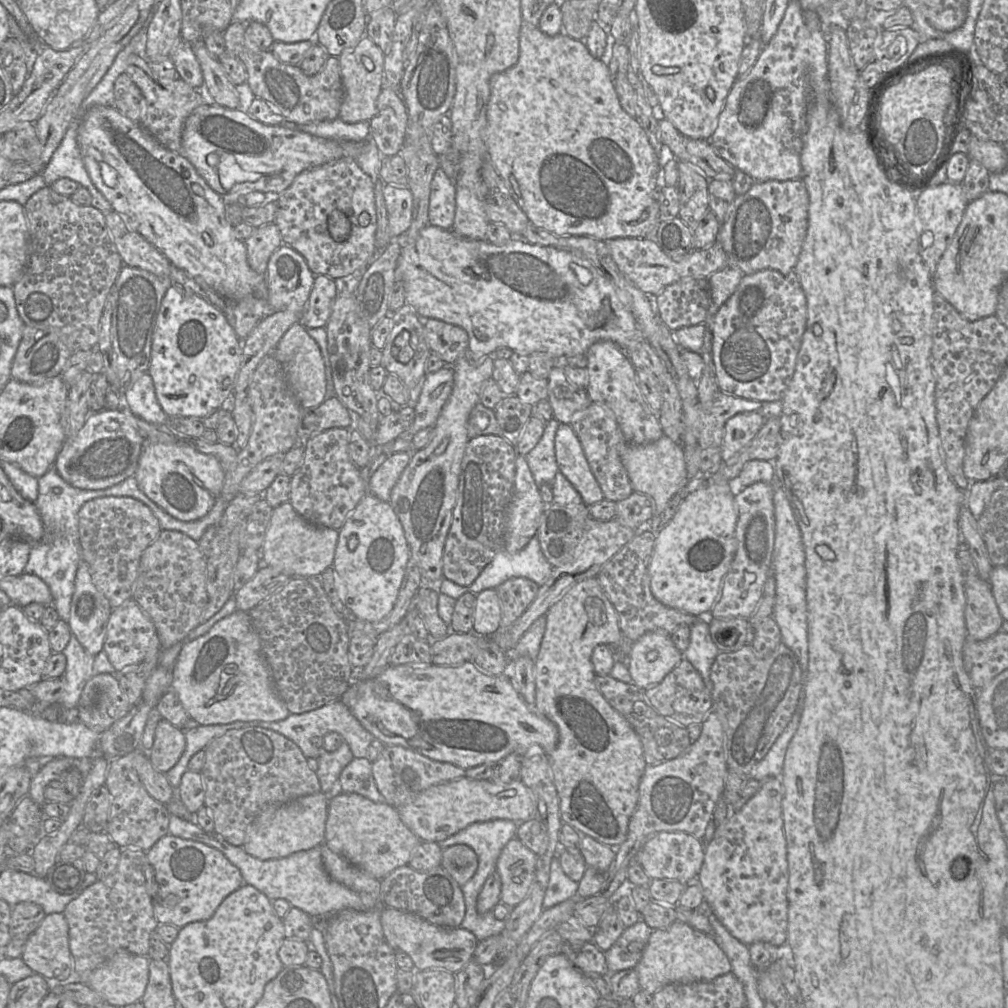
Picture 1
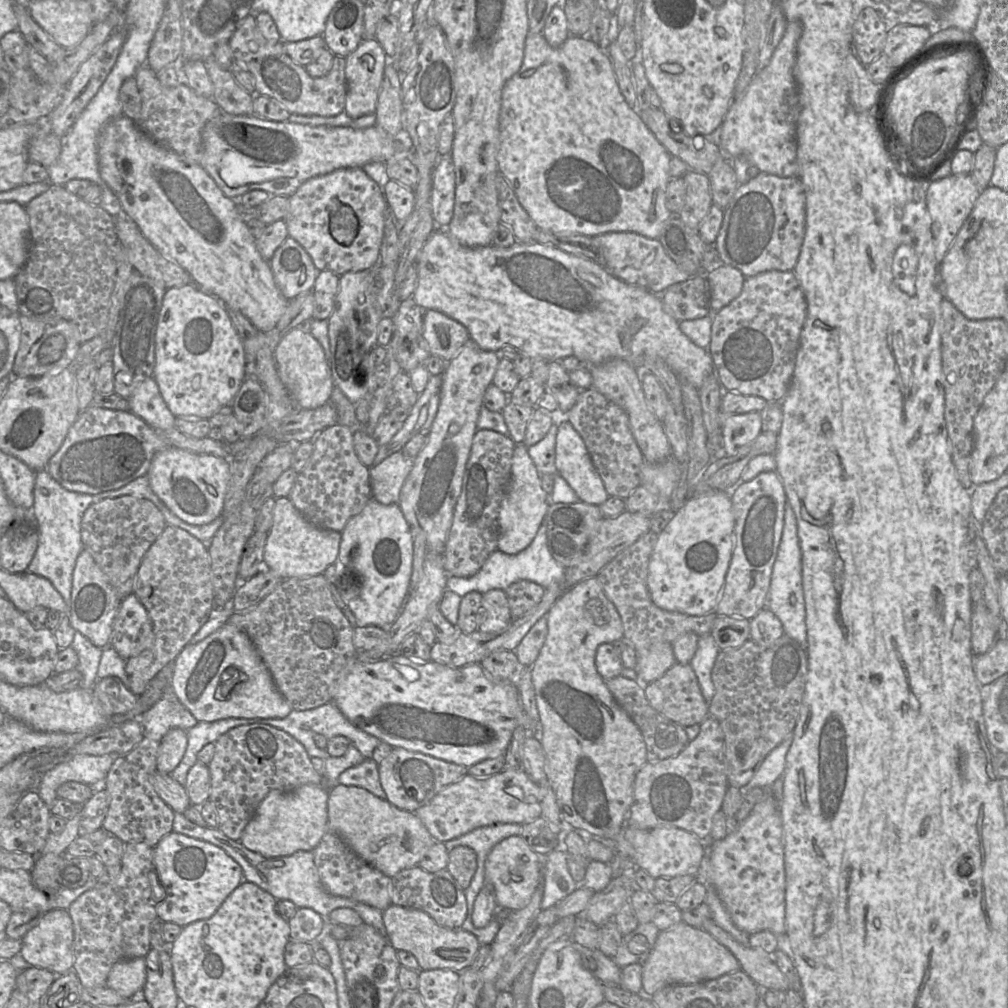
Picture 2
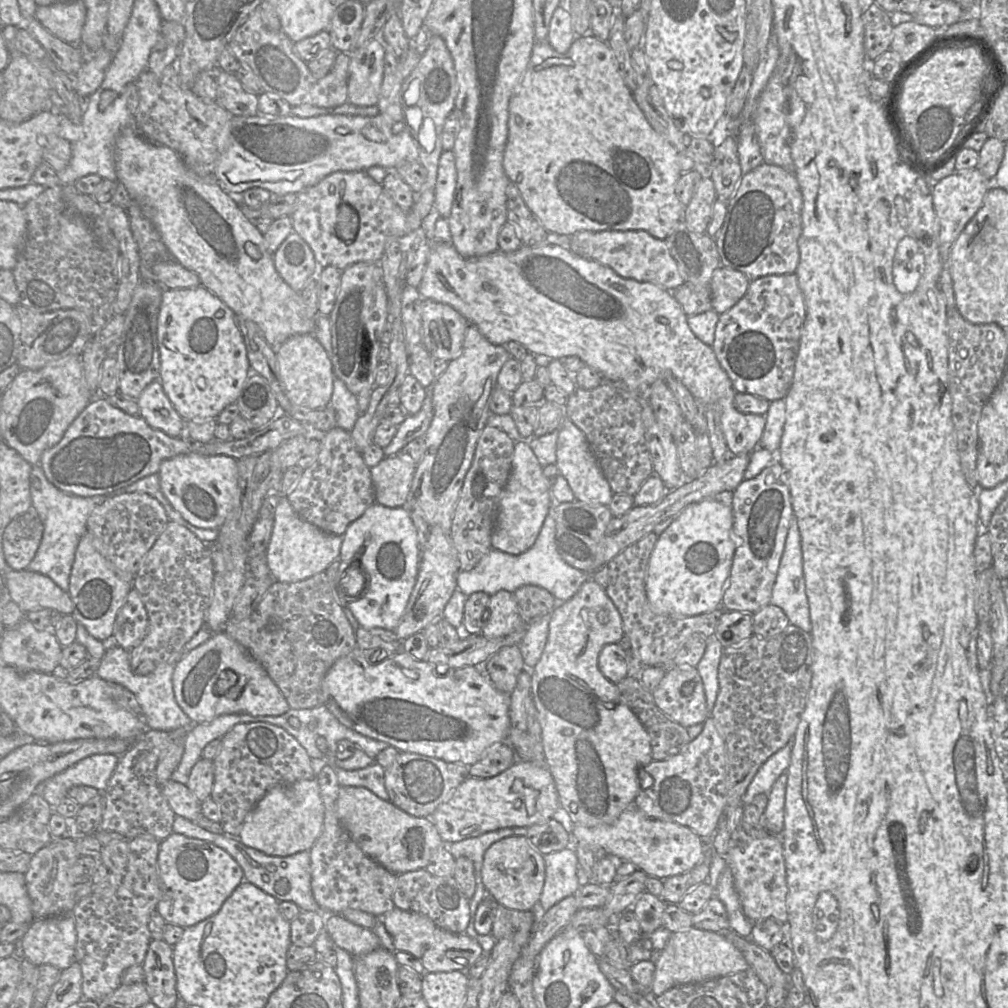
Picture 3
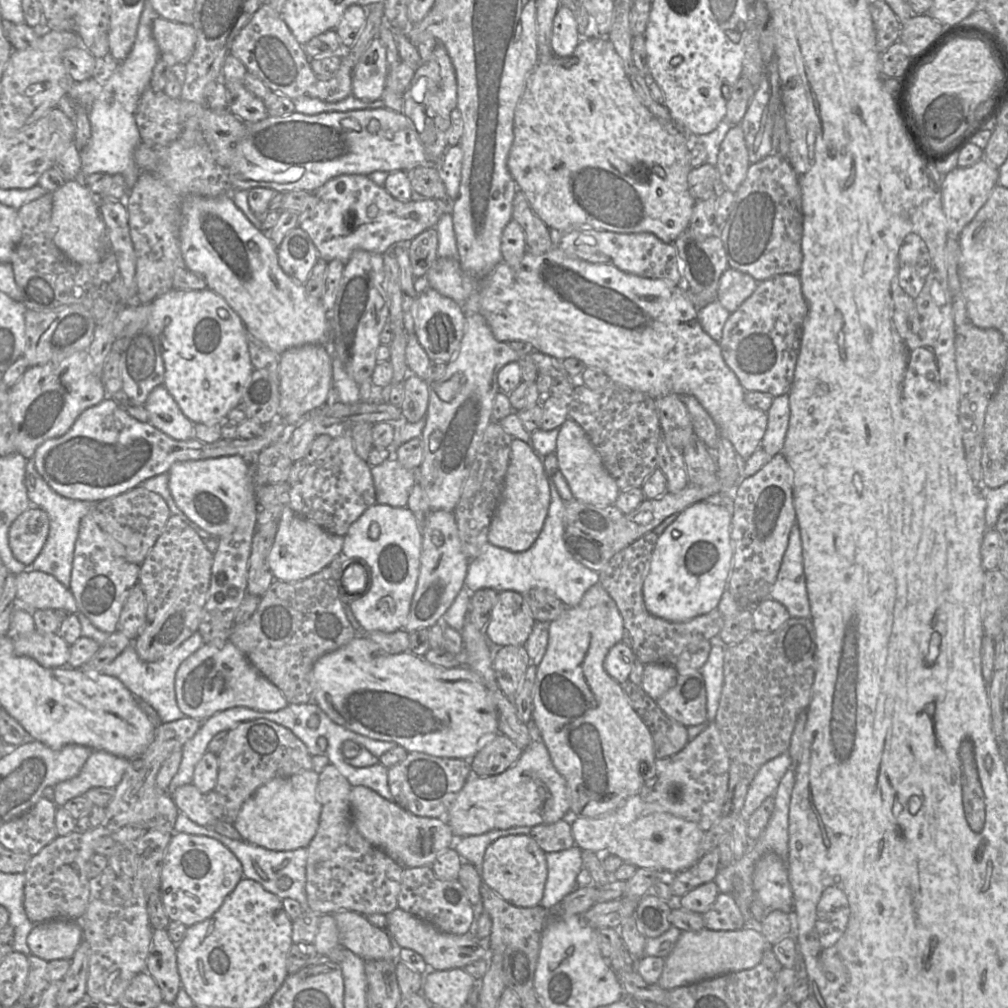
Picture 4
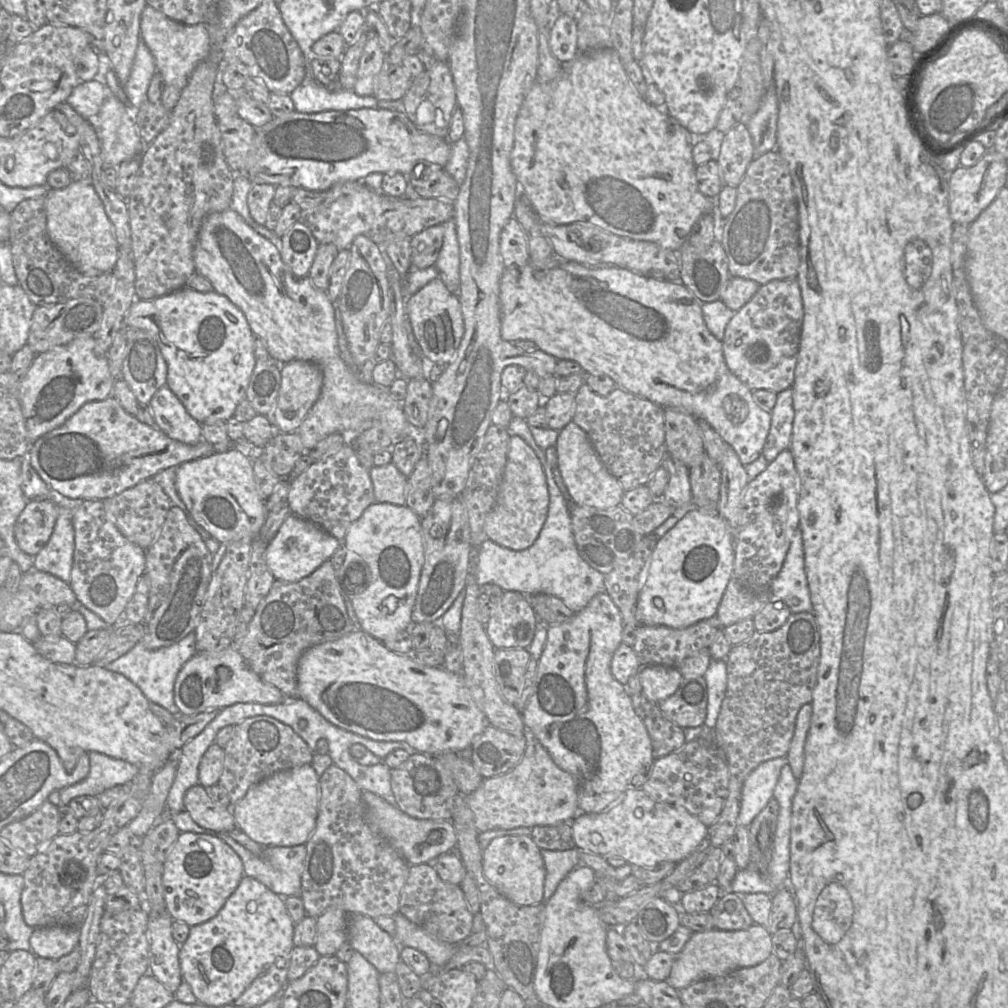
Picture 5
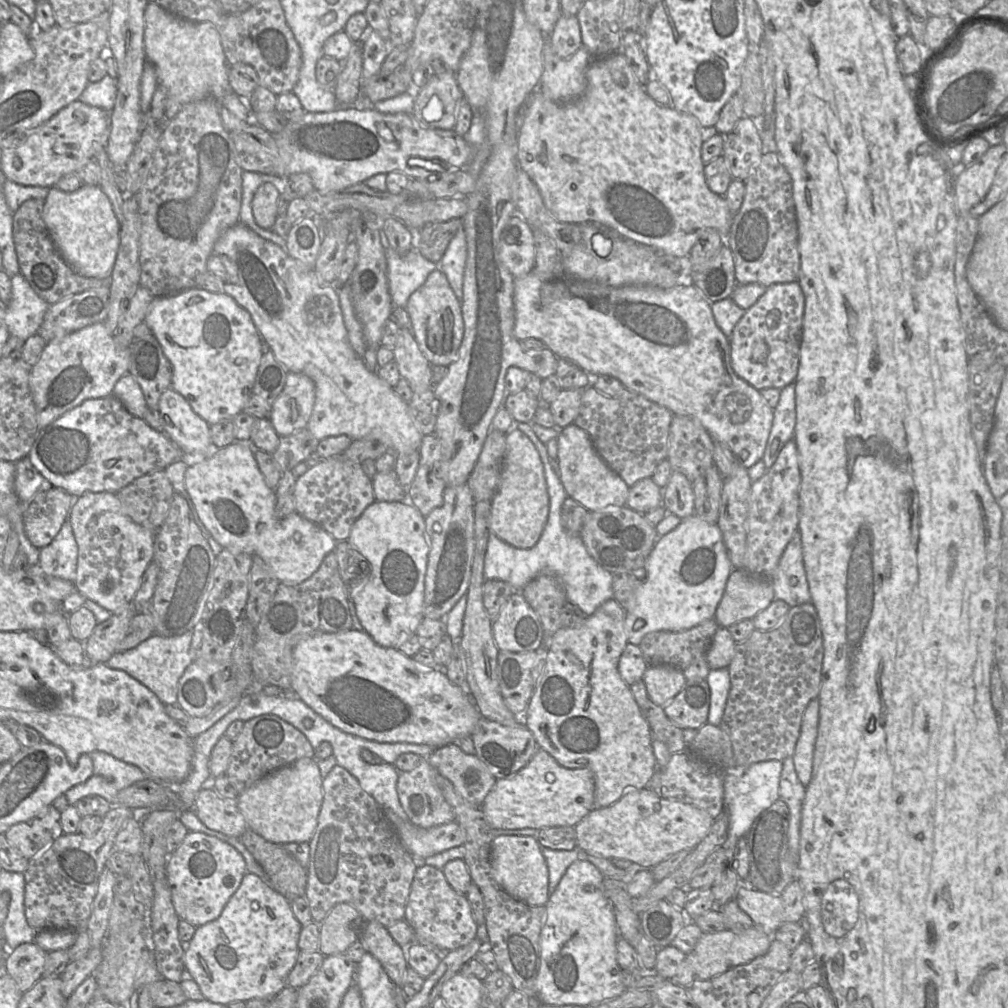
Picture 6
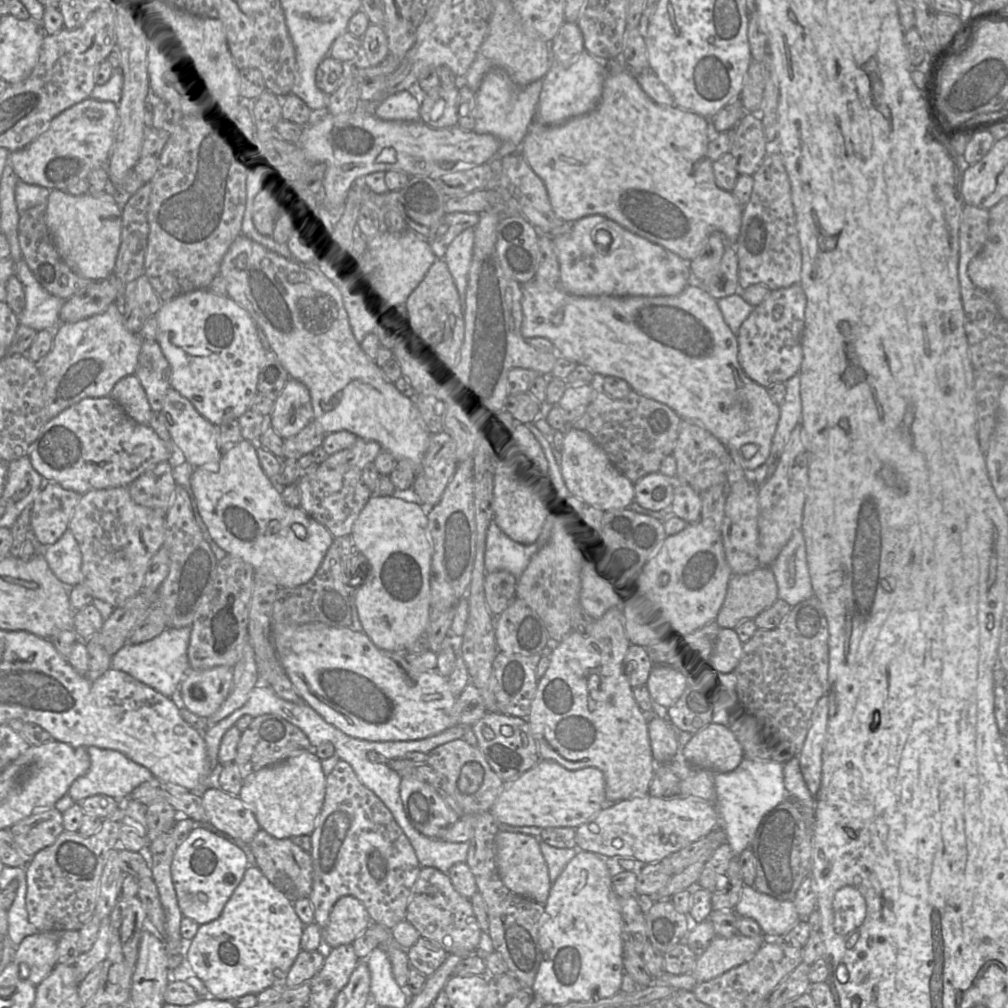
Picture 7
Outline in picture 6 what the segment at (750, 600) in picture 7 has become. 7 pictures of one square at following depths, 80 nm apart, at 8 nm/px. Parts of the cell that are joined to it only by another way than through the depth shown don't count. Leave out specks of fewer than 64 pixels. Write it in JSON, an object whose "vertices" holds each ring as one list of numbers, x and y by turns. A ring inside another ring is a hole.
{"vertices":[[733,569,726,583,724,594,715,612,715,621,720,627,728,628,742,621,753,619,775,599,771,576,758,576,744,569]]}

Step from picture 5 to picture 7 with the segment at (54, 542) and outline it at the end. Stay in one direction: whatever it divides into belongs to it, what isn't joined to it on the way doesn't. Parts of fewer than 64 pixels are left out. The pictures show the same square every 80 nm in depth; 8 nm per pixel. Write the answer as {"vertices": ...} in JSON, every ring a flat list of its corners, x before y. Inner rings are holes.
{"vertices":[[70,528,54,544,48,546,44,557,63,584,74,586,81,583,82,553]]}

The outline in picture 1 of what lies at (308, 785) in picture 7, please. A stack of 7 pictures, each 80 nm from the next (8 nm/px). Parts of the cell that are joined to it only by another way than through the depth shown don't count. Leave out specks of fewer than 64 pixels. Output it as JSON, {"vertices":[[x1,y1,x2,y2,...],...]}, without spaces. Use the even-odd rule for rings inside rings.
{"vertices":[[319,793,302,796,285,804,264,808,247,829,244,850,260,860,288,857,324,844,330,796]]}

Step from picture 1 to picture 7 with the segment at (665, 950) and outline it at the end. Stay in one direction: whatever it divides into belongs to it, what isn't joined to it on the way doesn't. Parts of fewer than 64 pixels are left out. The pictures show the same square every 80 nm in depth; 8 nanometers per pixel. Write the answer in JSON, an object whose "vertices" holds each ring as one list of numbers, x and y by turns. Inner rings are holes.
{"vertices":[[739,933,728,938,716,936,698,956,691,973,698,983,709,981,749,961,764,942,764,936,748,937]]}

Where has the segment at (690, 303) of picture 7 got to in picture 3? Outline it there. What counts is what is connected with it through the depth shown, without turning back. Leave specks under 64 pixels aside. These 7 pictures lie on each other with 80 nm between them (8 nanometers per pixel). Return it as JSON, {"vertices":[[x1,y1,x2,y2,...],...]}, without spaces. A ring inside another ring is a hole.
{"vertices":[[433,242,422,280,417,289,422,299,430,299,453,307,464,316,470,324,475,325,479,332,494,345,504,345,510,341,515,341,522,344,529,353,540,359,565,359,570,356,579,357,585,365,595,369,604,378,604,382,625,384,627,389,622,390,646,391,656,380,674,377,691,392,700,405,718,406,722,431,729,449,728,454,750,454,760,446,759,444,766,424,765,415,742,413,736,409,734,405,736,390,727,373,721,367,712,346,706,345,694,335,687,322,688,316,684,313,672,293,655,284,623,278,606,265,574,254,565,244,545,242,531,247,522,245,519,249,511,253,505,253,498,249,484,256,464,258,451,243]]}

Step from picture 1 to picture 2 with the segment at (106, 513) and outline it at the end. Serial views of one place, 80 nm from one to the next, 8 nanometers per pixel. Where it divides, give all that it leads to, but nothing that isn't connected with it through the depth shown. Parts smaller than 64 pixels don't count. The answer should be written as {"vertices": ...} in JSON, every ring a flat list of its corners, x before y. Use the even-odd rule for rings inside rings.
{"vertices":[[132,495,105,498,91,504,83,514,81,538,116,594,124,599,133,593,144,554,167,525,162,512,150,500]]}

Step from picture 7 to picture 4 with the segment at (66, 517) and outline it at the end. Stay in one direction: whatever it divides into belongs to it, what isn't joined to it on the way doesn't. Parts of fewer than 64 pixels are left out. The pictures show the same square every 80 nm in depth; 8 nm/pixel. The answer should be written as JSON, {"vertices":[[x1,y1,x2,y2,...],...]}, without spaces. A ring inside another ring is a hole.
{"vertices":[[31,505,11,524,9,546,14,557,30,565,42,550,49,533,49,517,41,508]]}

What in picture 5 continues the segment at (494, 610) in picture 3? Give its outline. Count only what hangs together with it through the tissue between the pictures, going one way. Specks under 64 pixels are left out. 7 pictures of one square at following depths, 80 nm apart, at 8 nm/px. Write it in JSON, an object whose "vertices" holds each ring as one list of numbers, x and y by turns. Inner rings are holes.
{"vertices":[[505,591,485,629,495,649,528,649,539,621,528,596]]}

